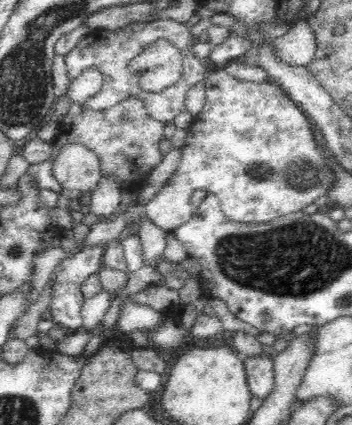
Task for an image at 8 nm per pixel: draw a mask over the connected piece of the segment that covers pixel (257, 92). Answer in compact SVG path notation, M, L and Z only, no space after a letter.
M221 68L213 69L203 82L206 93L204 107L186 131L181 161L166 185L145 205L140 205L137 201L131 202L117 218L91 225L83 247L104 246L115 240L128 222L143 215L164 232L173 232L194 213L190 199L192 193L199 189L220 199L220 207L227 219L243 224L267 223L278 217L297 213L331 189L334 173L326 165L322 150L316 146L319 143L315 140L307 115L277 84L273 81L242 81Z

